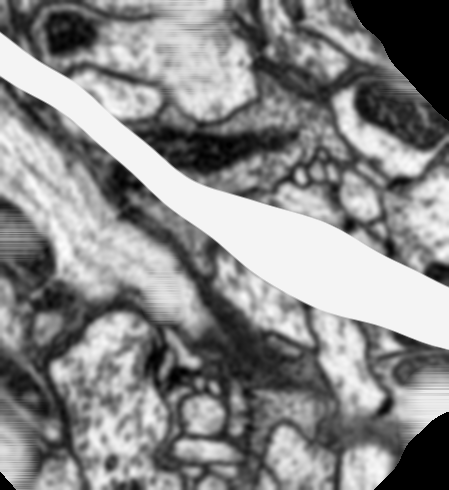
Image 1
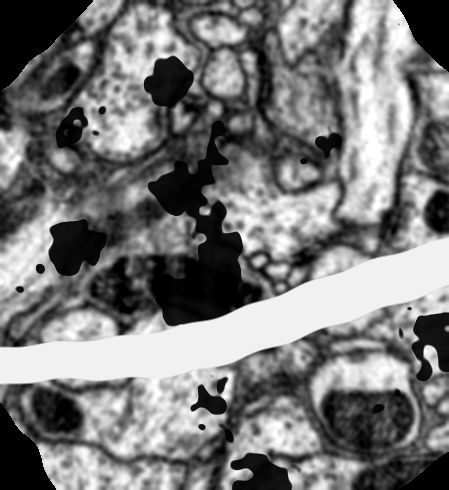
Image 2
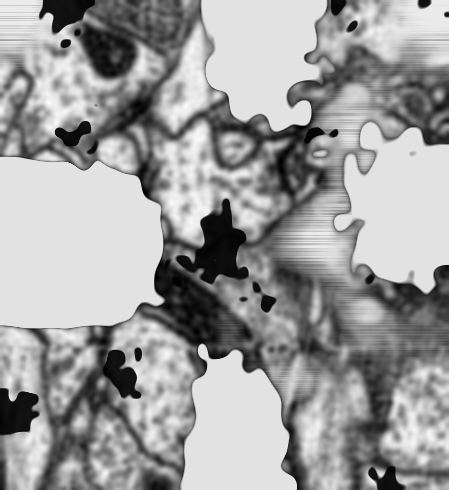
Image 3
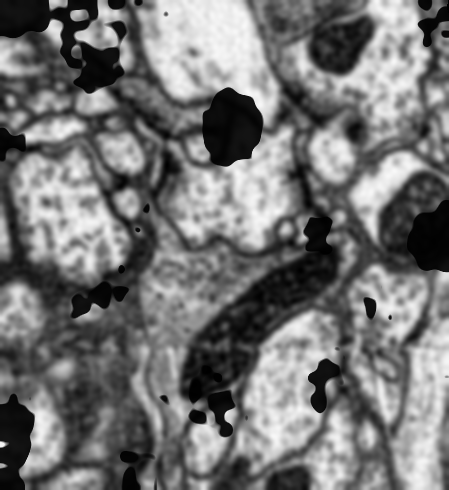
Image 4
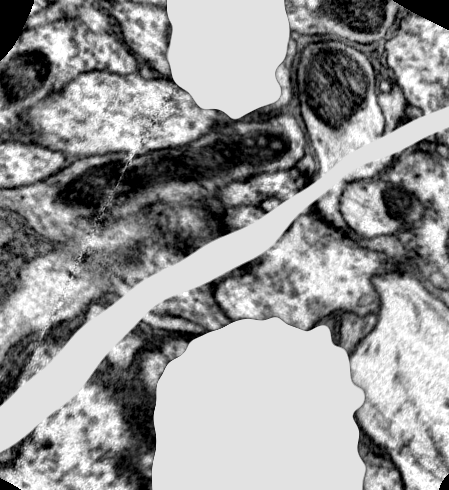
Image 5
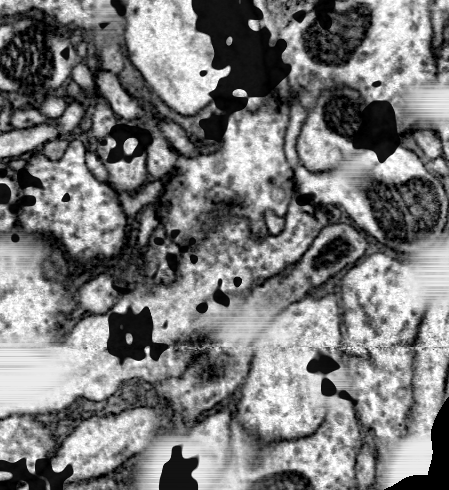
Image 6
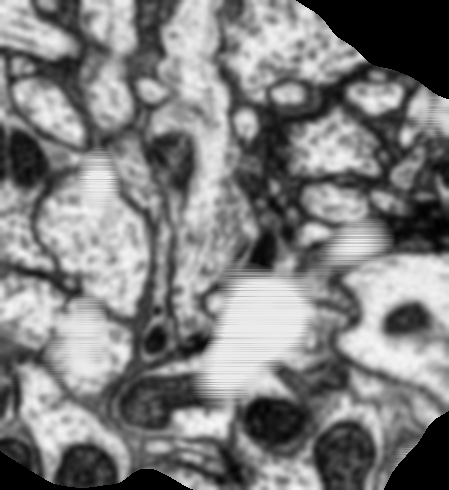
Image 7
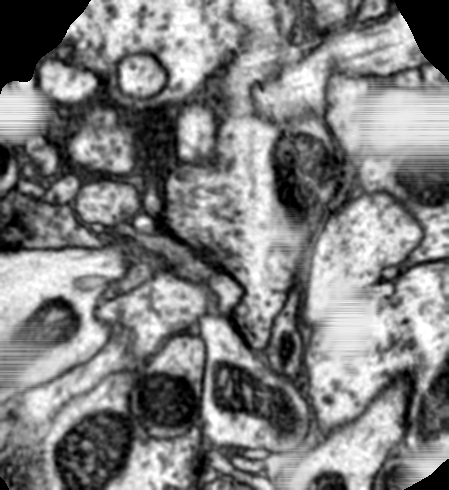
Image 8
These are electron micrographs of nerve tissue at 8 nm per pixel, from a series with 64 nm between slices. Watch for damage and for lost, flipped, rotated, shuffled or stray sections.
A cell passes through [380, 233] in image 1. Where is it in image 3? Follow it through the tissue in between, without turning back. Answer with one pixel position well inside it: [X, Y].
[136, 131]

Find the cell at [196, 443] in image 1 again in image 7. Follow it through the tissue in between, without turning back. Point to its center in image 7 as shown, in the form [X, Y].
[418, 107]

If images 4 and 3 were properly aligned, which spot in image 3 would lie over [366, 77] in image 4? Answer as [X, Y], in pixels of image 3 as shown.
[82, 77]

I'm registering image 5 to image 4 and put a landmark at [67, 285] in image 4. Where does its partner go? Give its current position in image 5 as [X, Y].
[127, 378]

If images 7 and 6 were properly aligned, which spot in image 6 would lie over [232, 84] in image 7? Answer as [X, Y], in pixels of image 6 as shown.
[71, 324]

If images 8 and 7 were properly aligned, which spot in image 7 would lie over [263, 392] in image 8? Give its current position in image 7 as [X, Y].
[173, 384]

